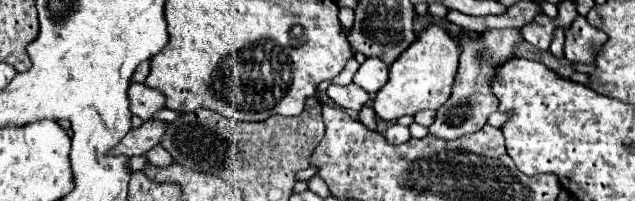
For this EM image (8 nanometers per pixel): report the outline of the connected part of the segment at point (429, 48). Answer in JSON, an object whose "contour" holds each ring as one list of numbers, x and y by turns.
{"contour":[[428,23,416,41,390,65,390,79,378,91,374,111,384,121,398,121,402,115,416,115,422,109,438,109,452,91,454,75,458,73,460,43,440,25]]}

